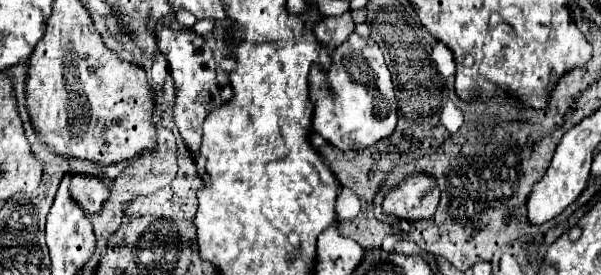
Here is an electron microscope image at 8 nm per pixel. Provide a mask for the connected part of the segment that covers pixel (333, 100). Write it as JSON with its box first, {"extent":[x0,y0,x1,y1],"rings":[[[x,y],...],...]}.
{"extent":[309,32,397,150],"rings":[[[353,32],[341,46],[331,50],[329,56],[331,56],[331,66],[327,70],[321,70],[317,64],[313,64],[311,74],[309,74],[309,100],[313,104],[313,130],[321,134],[325,140],[329,140],[329,144],[337,146],[339,150],[361,150],[389,136],[397,124],[397,98],[395,98],[395,84],[393,84],[381,46],[375,40],[363,38],[357,32]]]}

